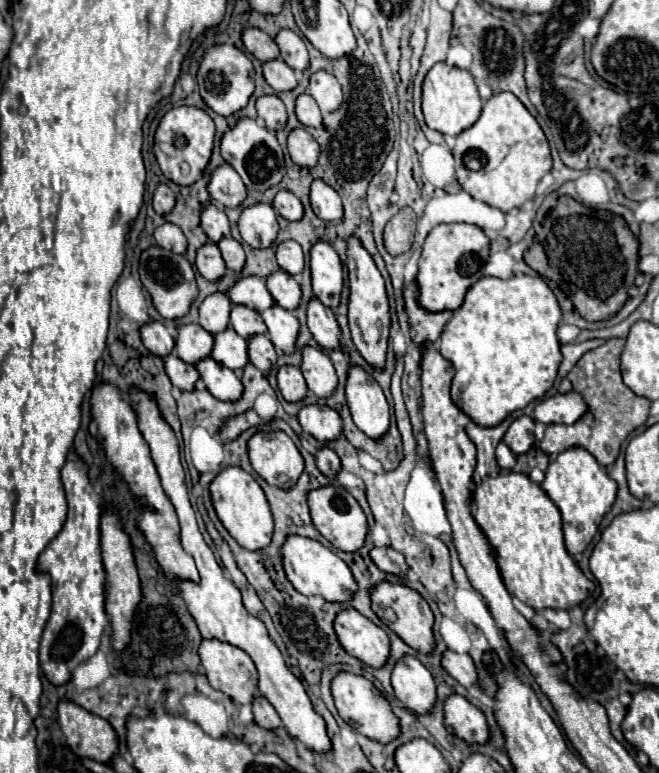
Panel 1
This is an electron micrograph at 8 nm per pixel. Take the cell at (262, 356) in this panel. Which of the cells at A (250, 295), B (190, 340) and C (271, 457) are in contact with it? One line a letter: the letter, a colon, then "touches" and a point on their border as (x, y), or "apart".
A: apart
B: apart
C: apart

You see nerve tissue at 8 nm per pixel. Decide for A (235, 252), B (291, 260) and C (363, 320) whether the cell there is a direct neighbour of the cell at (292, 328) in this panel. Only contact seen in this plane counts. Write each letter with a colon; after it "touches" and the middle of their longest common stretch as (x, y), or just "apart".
A: apart
B: apart
C: apart

